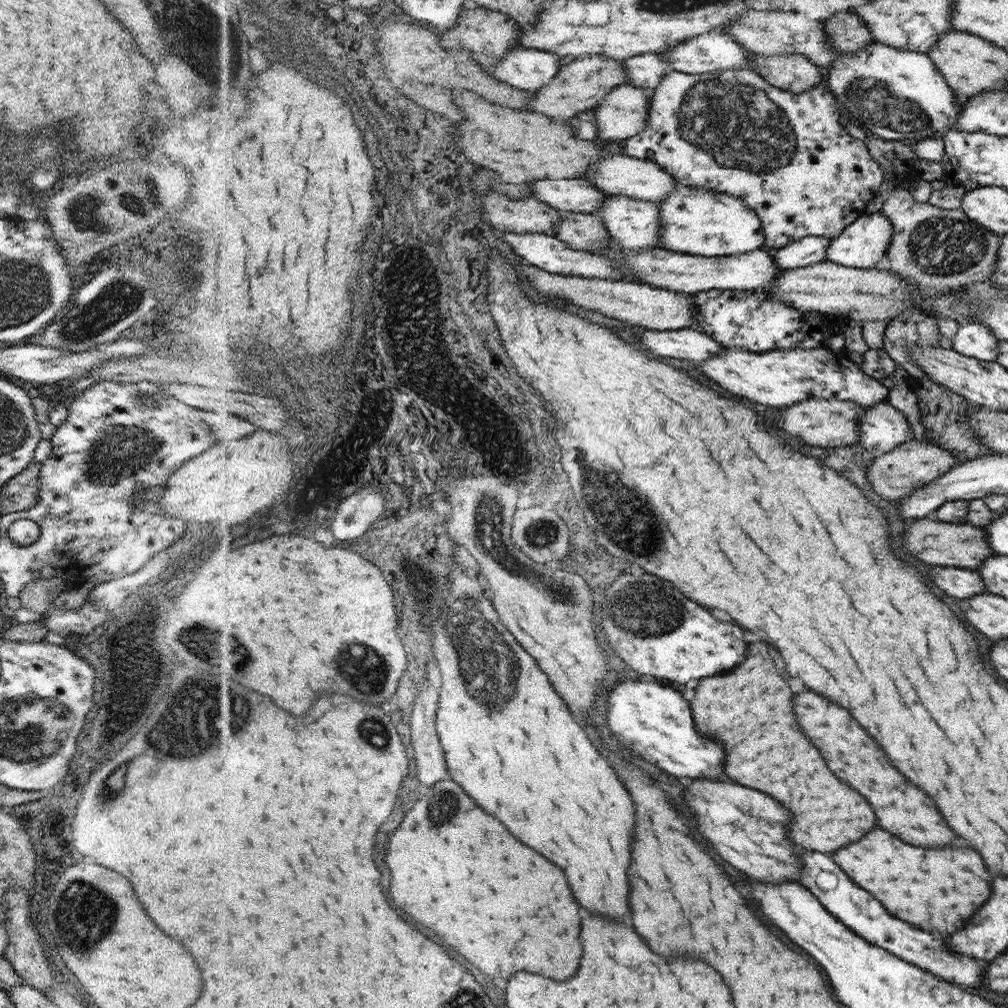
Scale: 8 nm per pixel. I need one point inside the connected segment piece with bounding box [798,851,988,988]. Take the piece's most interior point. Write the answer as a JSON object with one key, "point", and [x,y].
{"point":[861,913]}

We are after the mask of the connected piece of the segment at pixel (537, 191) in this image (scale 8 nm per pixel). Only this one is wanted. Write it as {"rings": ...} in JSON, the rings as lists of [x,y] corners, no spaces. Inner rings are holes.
{"rings":[[[538,179],[529,182],[536,200],[558,211],[594,213],[608,197],[606,192],[592,186],[590,181],[578,179]]]}

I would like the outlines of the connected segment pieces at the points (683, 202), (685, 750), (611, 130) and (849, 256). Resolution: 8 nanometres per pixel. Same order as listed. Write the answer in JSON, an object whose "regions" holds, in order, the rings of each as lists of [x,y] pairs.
{"regions":[[[[678,185],[657,204],[660,210],[660,244],[664,249],[704,257],[743,255],[765,247],[763,224],[758,214],[740,197],[696,185]]],[[[620,680],[604,696],[604,706],[608,708],[606,724],[612,736],[630,750],[630,754],[662,768],[674,776],[688,776],[690,779],[712,779],[722,776],[724,752],[720,744],[710,742],[696,730],[692,708],[682,696],[670,686],[660,686],[660,682],[636,682]]],[[[628,84],[614,87],[603,102],[593,108],[599,137],[621,142],[644,131],[650,107],[649,93]]],[[[880,212],[864,214],[854,223],[849,224],[840,236],[831,239],[826,249],[826,261],[848,268],[876,268],[886,264],[890,243],[892,243],[892,222]]]]}

